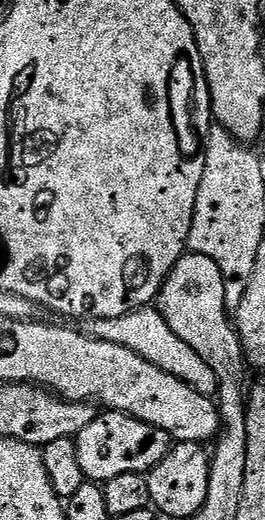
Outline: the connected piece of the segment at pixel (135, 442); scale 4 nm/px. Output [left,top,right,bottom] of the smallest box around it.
[74,409,172,484]

